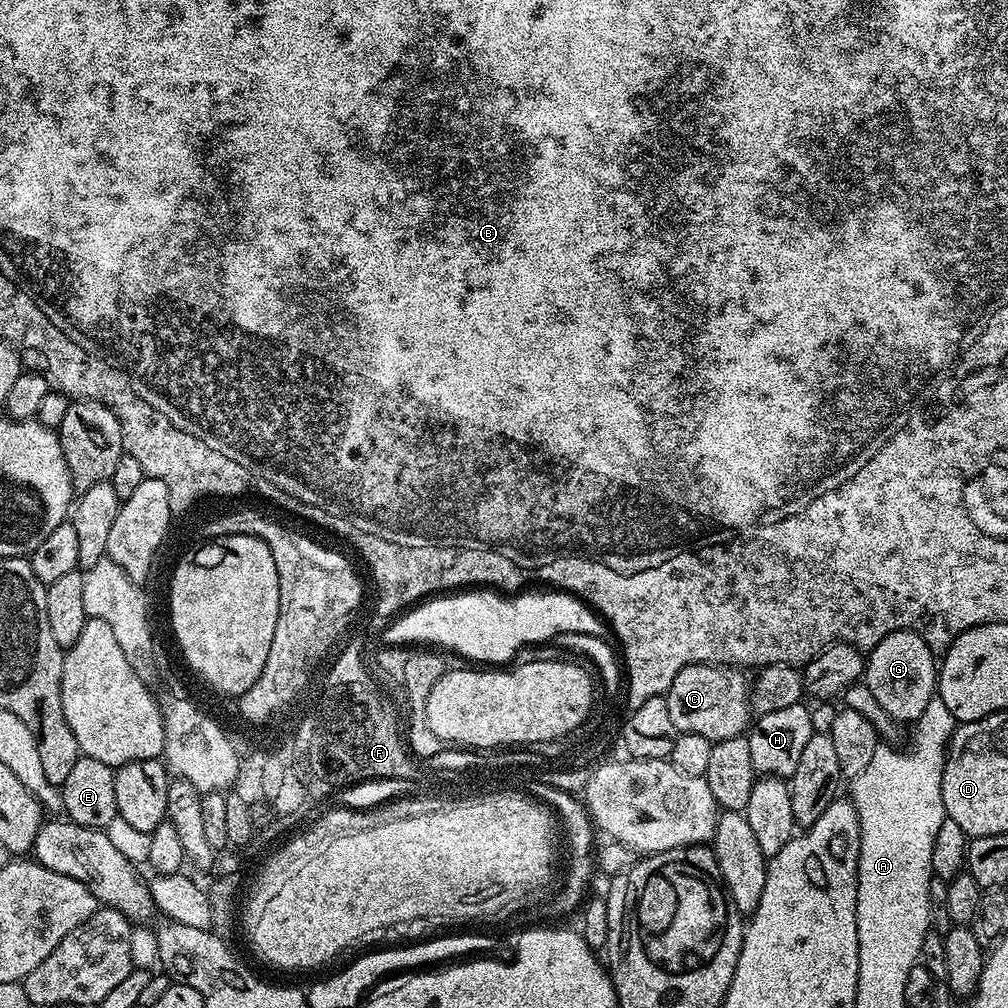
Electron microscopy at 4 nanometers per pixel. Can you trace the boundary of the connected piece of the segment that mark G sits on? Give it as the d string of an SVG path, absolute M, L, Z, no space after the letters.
M891 632L867 653L862 682L870 690L870 694L874 694L874 698L878 698L878 706L882 706L882 710L886 710L886 714L890 714L893 720L915 722L920 719L922 710L926 710L926 706L930 706L930 702L938 692L938 668L936 672L935 659L937 660L937 657L931 646L917 632Z

